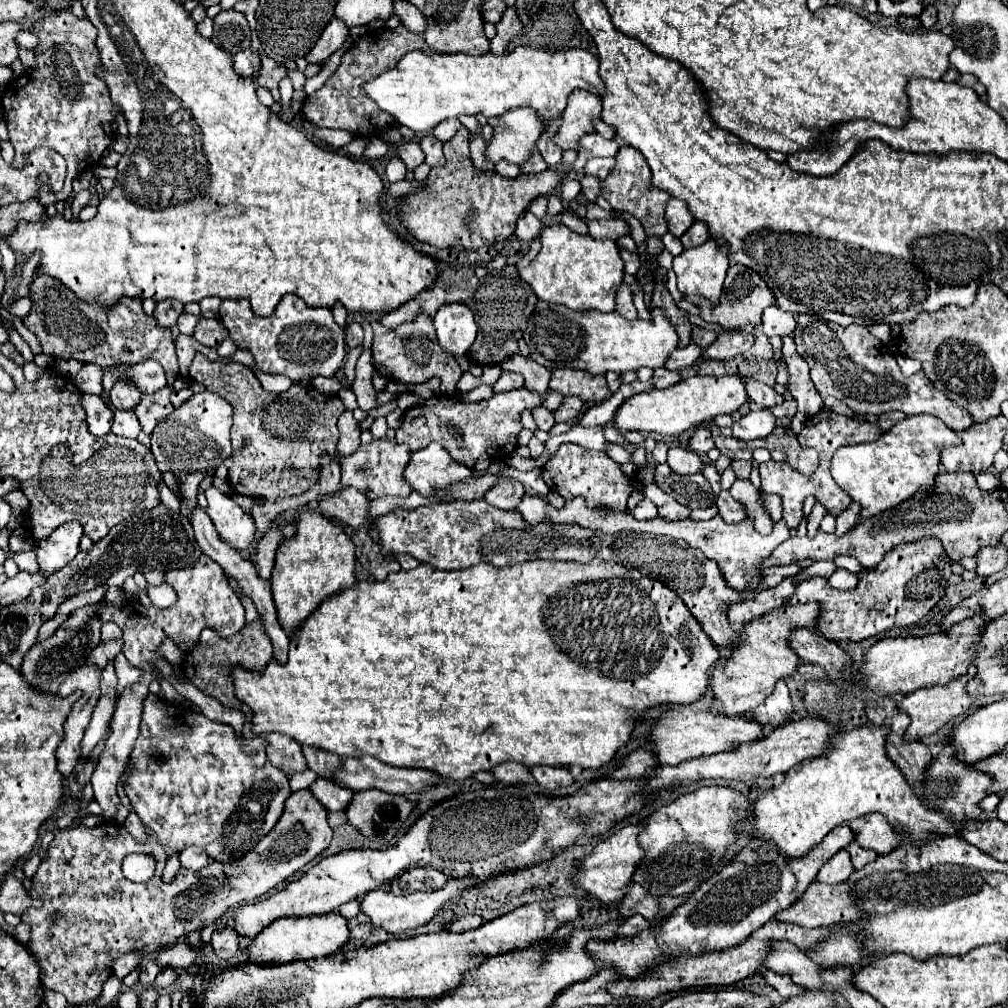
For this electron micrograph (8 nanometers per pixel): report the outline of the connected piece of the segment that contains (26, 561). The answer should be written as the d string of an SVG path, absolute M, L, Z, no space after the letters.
M30 549L30 551L26 551L26 553L16 553L16 555L14 555L14 561L16 561L16 565L18 565L22 571L30 571L30 573L38 571L38 557L34 555L34 549Z

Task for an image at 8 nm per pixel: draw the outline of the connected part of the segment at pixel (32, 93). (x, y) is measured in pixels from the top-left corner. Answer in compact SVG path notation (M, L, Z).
M58 11L34 21L30 31L40 37L36 49L38 67L12 79L4 87L2 107L10 141L16 151L12 163L14 169L26 167L30 151L40 145L52 147L68 163L64 189L56 195L40 195L40 203L48 207L66 199L72 191L72 179L100 161L102 153L112 145L112 123L122 111L110 101L106 83L96 75L96 71L102 69L102 63L98 61L96 27L88 19L76 17L72 11Z

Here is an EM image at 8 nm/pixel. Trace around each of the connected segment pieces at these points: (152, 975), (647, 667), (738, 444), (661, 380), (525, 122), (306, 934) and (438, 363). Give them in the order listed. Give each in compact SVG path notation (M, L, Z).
M148 961L146 965L144 965L144 969L142 969L142 973L140 973L140 987L152 987L152 983L154 983L154 979L156 979L156 975L160 973L160 965L158 963L154 963L154 961Z
M594 559L590 563L576 563L576 561L526 561L526 563L516 563L504 569L496 569L488 563L480 563L468 569L458 569L458 571L442 571L442 569L434 569L428 563L420 563L416 569L404 571L400 569L398 573L390 573L384 581L360 581L350 589L340 591L338 595L326 599L312 615L310 619L306 619L306 623L302 625L302 629L298 631L298 635L294 635L290 639L290 651L288 651L288 663L280 669L280 663L276 663L276 659L272 659L266 667L264 673L254 675L252 671L242 671L236 669L234 671L234 689L236 689L236 697L240 701L244 701L246 705L250 705L250 709L254 711L254 723L252 729L256 735L260 733L282 733L288 735L292 739L296 739L300 745L312 745L330 753L336 753L340 757L364 757L364 755L372 755L376 759L380 759L382 763L394 765L394 767L418 767L418 769L430 769L436 771L438 775L444 775L448 779L454 781L462 781L472 777L474 773L480 771L492 771L494 767L506 763L506 761L516 761L522 763L524 767L536 767L536 765L552 765L552 767L570 767L570 765L580 765L582 769L600 769L600 767L608 767L608 763L612 763L612 759L616 757L616 751L630 739L636 721L642 713L654 709L654 707L662 707L662 705L688 705L688 703L696 703L698 699L704 697L706 689L708 689L708 671L718 663L720 653L716 649L716 645L708 639L708 635L702 631L702 625L698 623L698 619L694 619L694 615L690 615L688 607L682 603L682 599L678 599L678 595L674 595L672 589L668 589L664 583L658 583L652 577L642 575L638 569L626 569L620 563L610 563L610 561L602 561L602 559Z
M708 421L704 425L708 425L712 429L712 437L714 437L716 447L720 449L720 453L724 453L726 457L730 457L732 461L734 459L746 459L746 461L750 461L752 459L752 451L756 447L768 447L766 439L764 441L762 439L758 439L758 441L736 441L734 437L724 437L724 435L720 435L720 429L716 427L714 421Z
M656 369L654 375L652 375L652 383L656 389L664 389L664 387L670 387L670 385L676 385L680 381L680 373L676 371L668 371L668 369Z
M520 107L502 115L500 125L494 127L494 137L486 147L486 157L496 163L506 159L516 165L530 161L536 143L544 133L546 123L530 107Z
M332 911L328 915L310 917L284 917L270 923L262 933L258 933L250 943L250 957L254 963L292 963L298 959L314 959L336 953L348 941L348 923Z
M422 313L414 319L414 323L402 325L394 331L382 327L380 323L372 323L372 329L374 329L372 359L374 359L374 367L380 375L384 375L390 381L400 381L400 383L424 383L424 381L436 377L436 379L440 379L440 391L444 395L456 393L456 383L462 377L462 369L454 357L442 353L430 317L426 317Z

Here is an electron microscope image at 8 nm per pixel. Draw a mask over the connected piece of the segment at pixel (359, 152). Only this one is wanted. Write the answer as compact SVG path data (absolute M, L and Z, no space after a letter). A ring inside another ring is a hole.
M354 138L348 145L344 146L342 150L346 154L350 154L351 156L360 158L363 155L363 152L365 151L367 147L367 141L365 141L363 138Z

